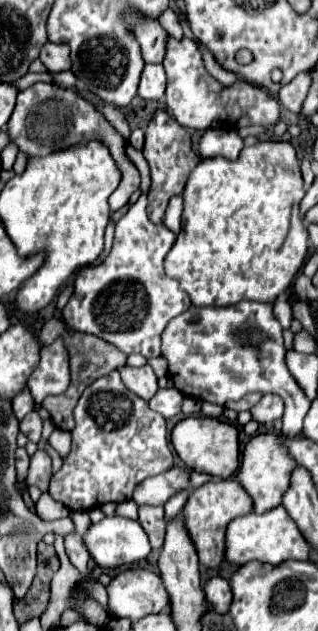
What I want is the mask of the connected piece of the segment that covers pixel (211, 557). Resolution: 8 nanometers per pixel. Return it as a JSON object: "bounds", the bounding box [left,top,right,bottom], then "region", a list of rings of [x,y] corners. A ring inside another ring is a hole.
{"bounds":[181,478,253,568],"region":[[[233,478],[229,480],[219,480],[219,482],[207,482],[199,488],[195,488],[181,514],[183,514],[183,524],[189,532],[189,538],[191,542],[195,544],[195,550],[197,550],[197,556],[199,556],[199,562],[205,566],[205,568],[217,568],[221,562],[223,562],[223,546],[225,546],[225,528],[227,524],[237,518],[237,516],[243,516],[243,514],[249,514],[253,508],[253,502],[251,498],[247,496],[247,492],[241,488],[241,484]]]}

